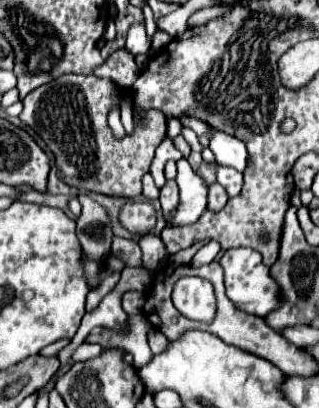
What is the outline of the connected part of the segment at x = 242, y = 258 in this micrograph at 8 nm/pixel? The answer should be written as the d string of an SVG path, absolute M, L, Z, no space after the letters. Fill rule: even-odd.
M229 249L223 253L219 261L225 269L225 289L229 301L243 313L253 313L259 317L265 317L269 311L273 311L279 305L279 293L277 283L269 275L269 267L263 265L261 255L253 249Z

